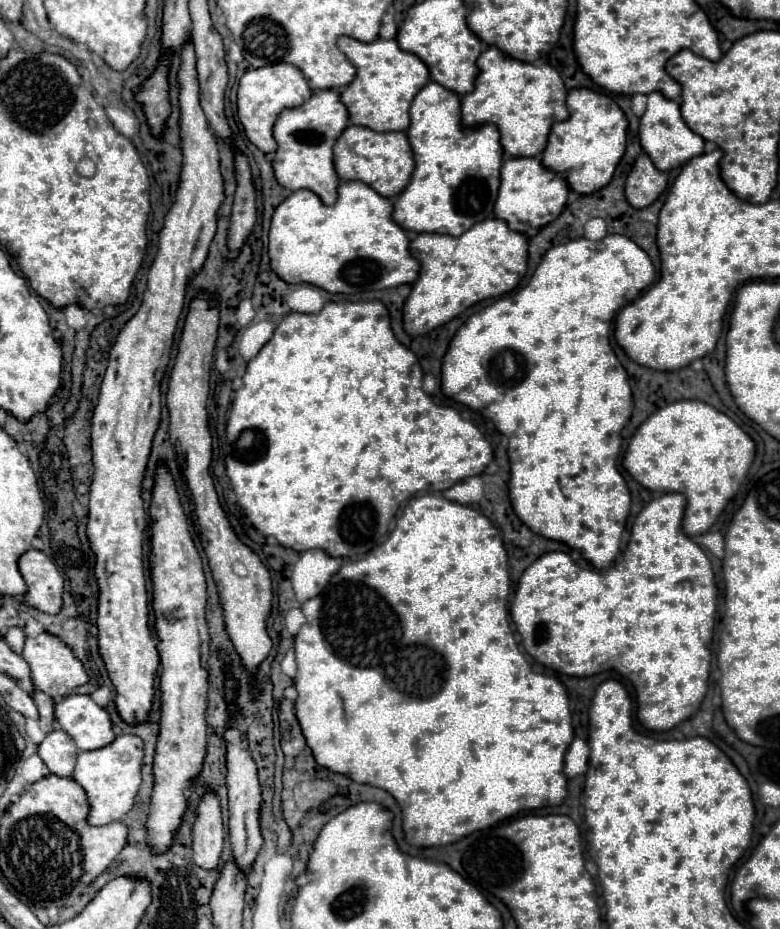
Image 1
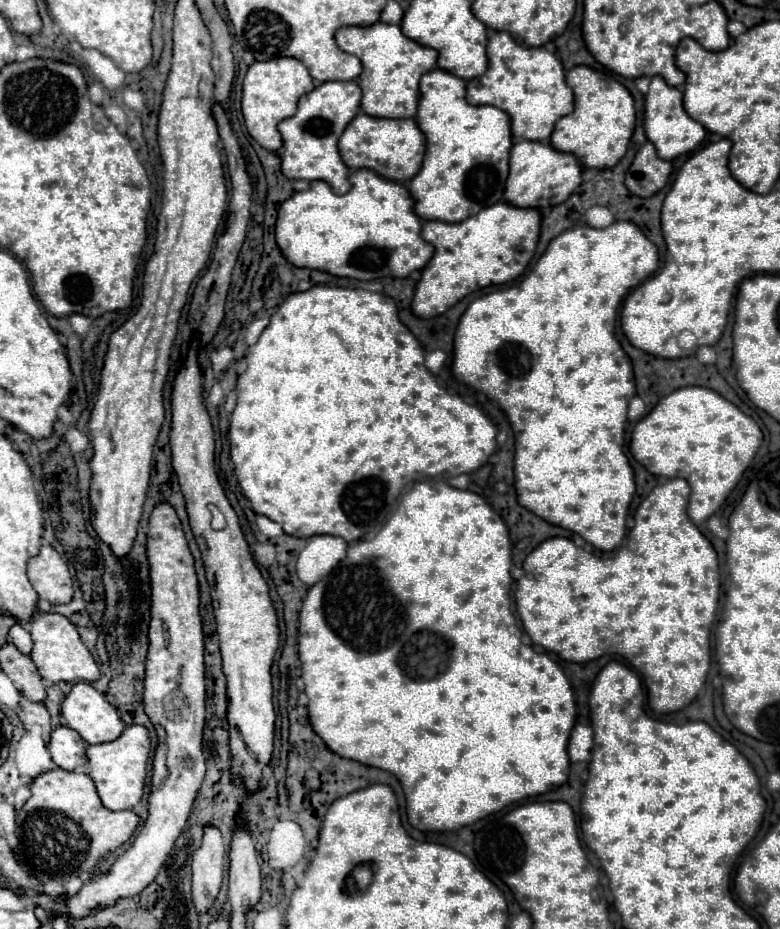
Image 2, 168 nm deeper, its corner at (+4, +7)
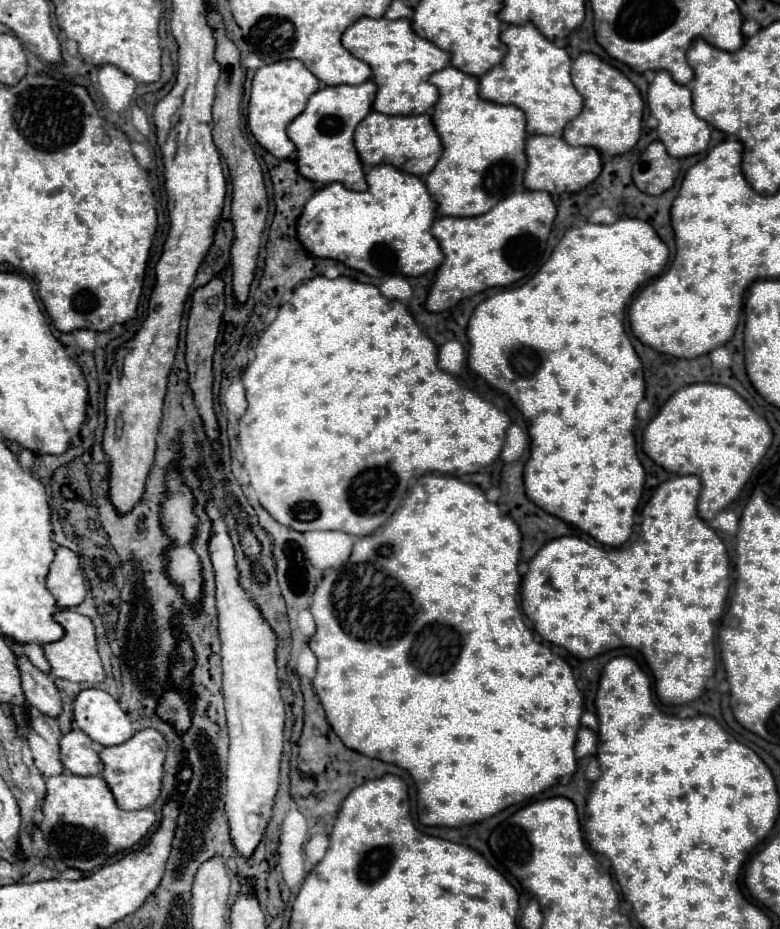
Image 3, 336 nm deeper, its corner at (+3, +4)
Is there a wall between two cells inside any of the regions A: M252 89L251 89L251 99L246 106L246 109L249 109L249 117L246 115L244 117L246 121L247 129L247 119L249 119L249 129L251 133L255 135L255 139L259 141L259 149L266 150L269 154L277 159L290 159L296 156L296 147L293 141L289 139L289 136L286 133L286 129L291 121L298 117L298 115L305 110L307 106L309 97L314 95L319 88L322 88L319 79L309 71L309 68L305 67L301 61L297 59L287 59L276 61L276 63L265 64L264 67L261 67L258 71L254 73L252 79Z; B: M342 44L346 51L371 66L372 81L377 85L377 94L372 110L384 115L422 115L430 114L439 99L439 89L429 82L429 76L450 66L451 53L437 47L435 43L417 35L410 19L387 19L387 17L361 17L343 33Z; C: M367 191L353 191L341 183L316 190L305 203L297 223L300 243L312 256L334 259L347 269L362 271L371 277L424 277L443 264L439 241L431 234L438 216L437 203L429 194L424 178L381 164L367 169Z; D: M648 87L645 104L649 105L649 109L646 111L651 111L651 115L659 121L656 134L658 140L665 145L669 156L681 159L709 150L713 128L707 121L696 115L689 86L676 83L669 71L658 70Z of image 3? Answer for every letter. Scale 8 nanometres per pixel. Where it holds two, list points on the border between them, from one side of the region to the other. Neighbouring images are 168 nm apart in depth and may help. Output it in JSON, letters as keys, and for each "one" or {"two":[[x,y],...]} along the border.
{"A":"one","B":"one","C":"one","D":"one"}

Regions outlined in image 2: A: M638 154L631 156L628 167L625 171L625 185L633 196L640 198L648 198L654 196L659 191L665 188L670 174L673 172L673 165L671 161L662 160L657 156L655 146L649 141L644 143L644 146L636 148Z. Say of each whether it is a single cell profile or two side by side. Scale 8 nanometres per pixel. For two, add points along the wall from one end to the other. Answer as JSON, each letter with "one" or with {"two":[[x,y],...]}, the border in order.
{"A":"one"}

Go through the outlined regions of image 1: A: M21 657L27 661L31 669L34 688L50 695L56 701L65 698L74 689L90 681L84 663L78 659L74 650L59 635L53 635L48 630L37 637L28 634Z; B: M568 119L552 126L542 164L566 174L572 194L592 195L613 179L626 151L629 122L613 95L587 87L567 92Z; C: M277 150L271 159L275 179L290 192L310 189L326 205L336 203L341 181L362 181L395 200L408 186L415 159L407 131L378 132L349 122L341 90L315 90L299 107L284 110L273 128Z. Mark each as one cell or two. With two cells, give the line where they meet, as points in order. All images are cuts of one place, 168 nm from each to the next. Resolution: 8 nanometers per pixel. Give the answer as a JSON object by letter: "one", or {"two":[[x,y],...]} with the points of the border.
{"A":"one","B":"one","C":{"two":[[349,122],[335,140],[332,148],[334,168],[341,180]]}}

